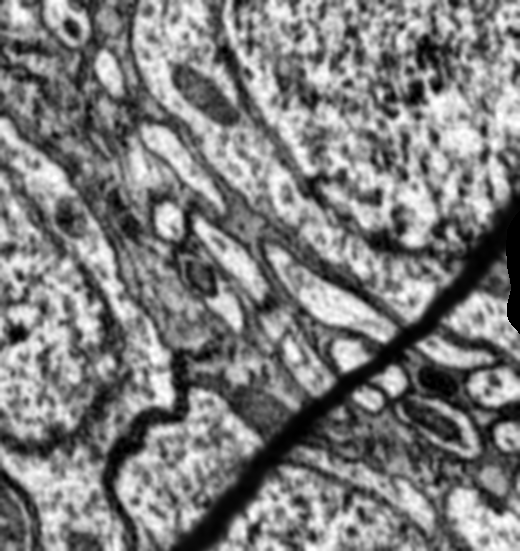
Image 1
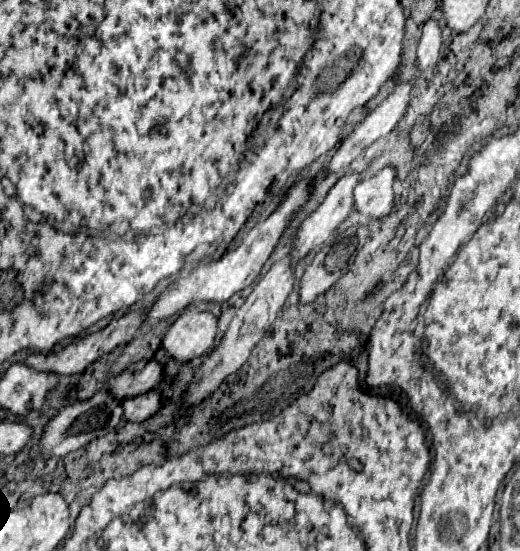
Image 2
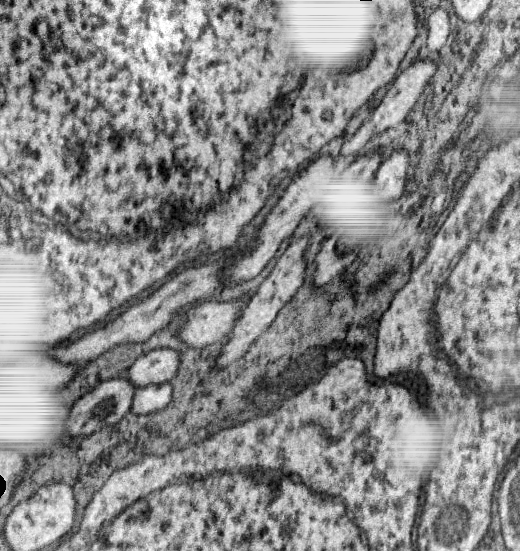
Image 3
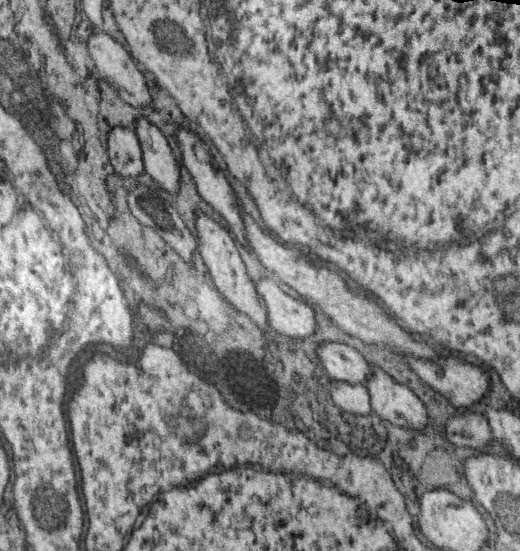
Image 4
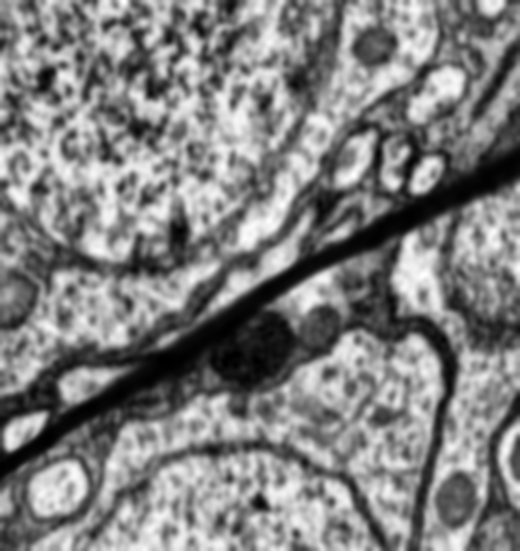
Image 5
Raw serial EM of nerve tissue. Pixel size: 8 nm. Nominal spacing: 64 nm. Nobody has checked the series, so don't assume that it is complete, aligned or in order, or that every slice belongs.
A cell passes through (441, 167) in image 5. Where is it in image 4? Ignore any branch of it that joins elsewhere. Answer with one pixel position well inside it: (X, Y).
(125, 153)

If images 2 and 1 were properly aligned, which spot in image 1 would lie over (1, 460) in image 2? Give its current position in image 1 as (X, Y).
(502, 446)

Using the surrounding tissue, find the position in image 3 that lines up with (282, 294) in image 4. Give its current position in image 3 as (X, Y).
(236, 292)

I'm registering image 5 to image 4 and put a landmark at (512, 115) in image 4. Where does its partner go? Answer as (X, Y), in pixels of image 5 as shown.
(20, 118)

